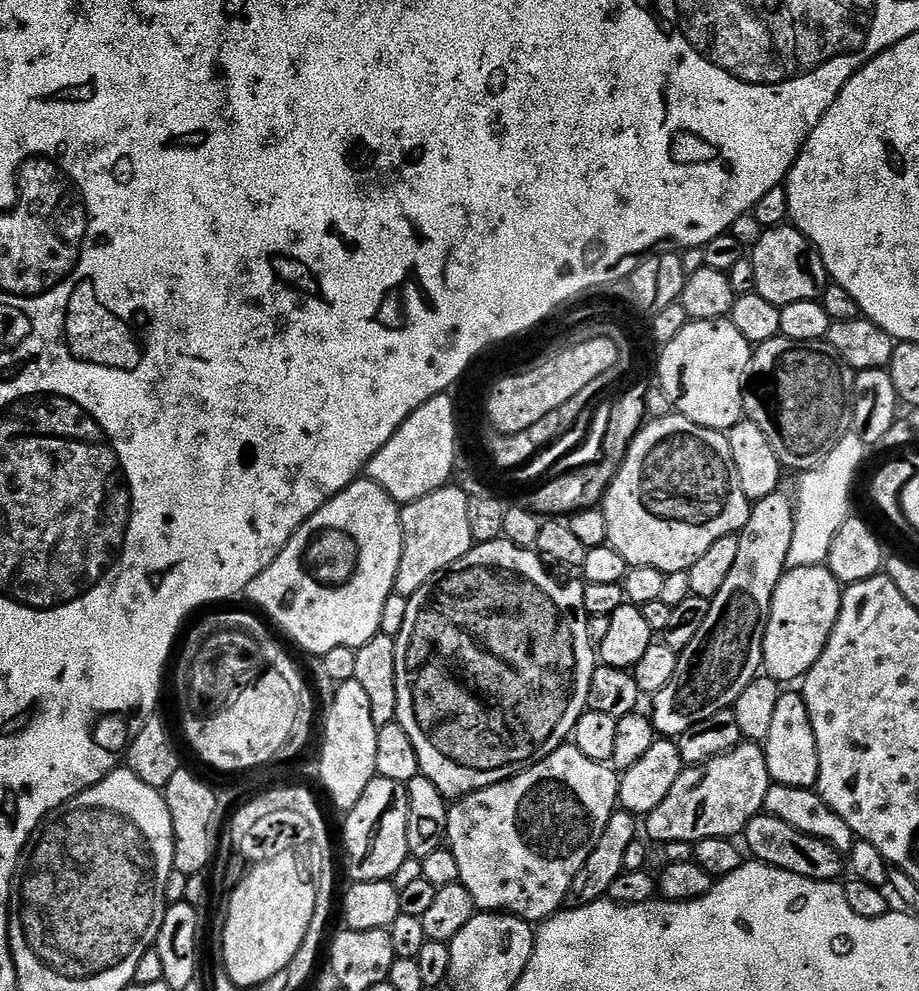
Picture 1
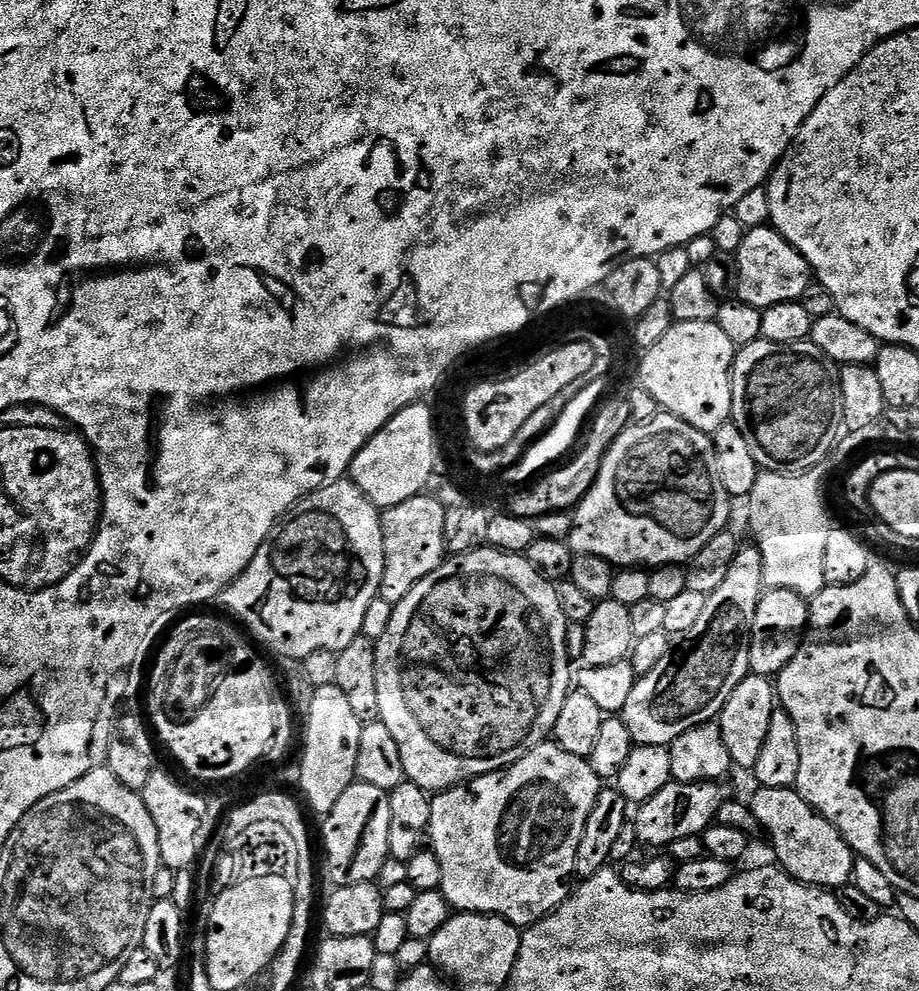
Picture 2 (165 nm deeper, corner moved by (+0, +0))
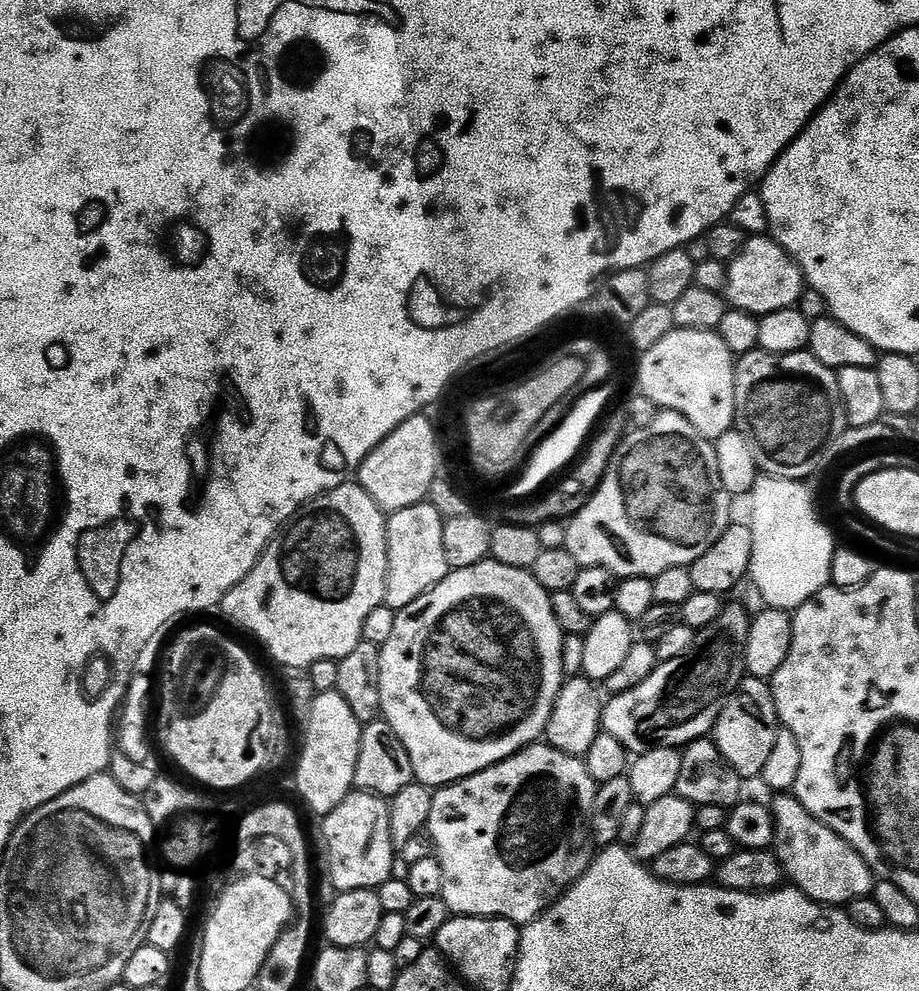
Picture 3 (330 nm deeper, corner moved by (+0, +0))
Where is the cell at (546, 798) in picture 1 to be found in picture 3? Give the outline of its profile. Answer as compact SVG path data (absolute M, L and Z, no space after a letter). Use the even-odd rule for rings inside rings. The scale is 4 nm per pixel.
M537 742L523 748L520 752L515 752L510 758L506 758L486 770L467 776L465 780L459 780L456 784L447 784L445 788L435 789L432 794L430 818L426 825L426 832L427 835L432 835L432 844L436 847L434 855L436 861L442 866L442 874L444 875L442 899L444 905L448 907L449 913L458 916L494 916L497 920L510 920L517 926L531 924L532 921L540 917L547 910L549 904L559 900L589 866L588 814L596 797L597 787L596 779L588 773L583 759L567 756L565 752L559 752L558 749L547 743Z

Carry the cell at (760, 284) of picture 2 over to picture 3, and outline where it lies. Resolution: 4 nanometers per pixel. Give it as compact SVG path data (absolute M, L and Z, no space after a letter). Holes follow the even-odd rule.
M767 235L749 239L743 250L727 265L728 281L726 283L726 300L735 311L748 312L757 318L766 314L774 314L774 310L795 308L800 295L804 293L806 281L796 261L789 256L781 244Z

